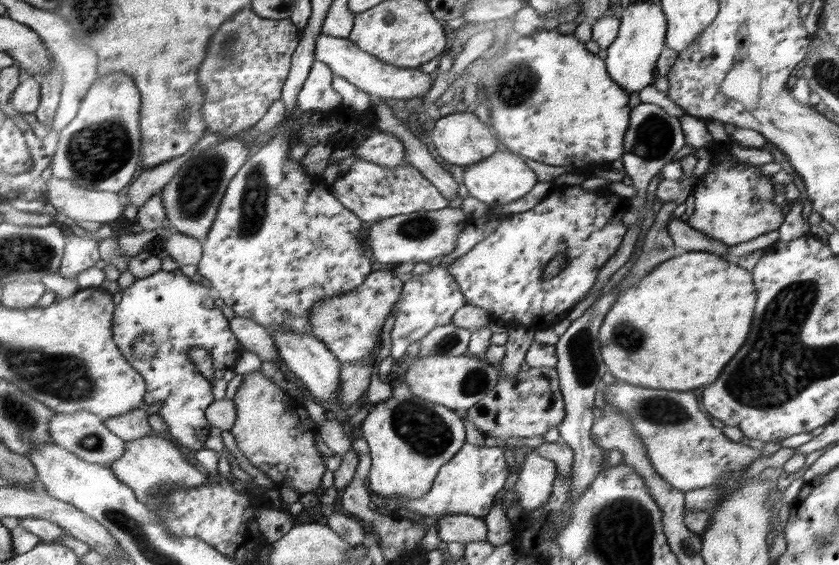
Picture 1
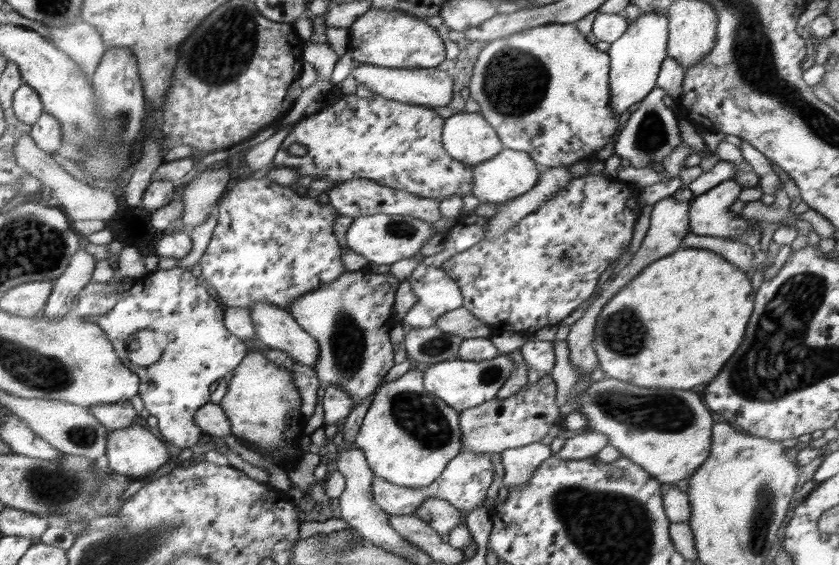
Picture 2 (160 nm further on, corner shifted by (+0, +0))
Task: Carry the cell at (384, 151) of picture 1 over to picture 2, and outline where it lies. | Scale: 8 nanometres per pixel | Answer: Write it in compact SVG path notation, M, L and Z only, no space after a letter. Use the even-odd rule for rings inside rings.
M334 86L326 102L308 118L294 124L294 130L284 138L274 157L275 168L293 168L299 176L312 176L318 180L331 180L336 185L355 178L367 178L382 186L405 190L422 198L444 198L458 194L463 199L472 196L473 170L469 164L452 158L443 147L442 118L431 107L415 105L384 98L374 93L371 98L360 98L358 94L345 94ZM300 144L306 148L304 156L291 156L288 147Z

